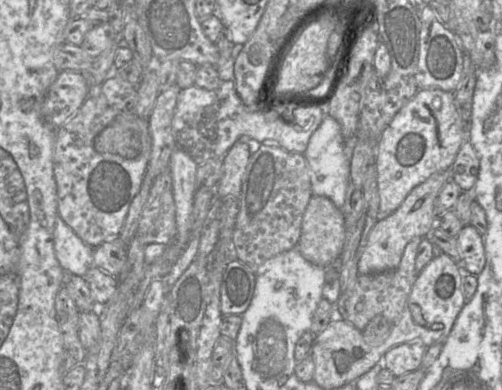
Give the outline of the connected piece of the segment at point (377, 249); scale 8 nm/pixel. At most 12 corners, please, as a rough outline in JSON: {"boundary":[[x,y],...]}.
{"boundary":[[451,168],[415,186],[378,219],[359,274],[397,269],[406,245],[437,224]]}

